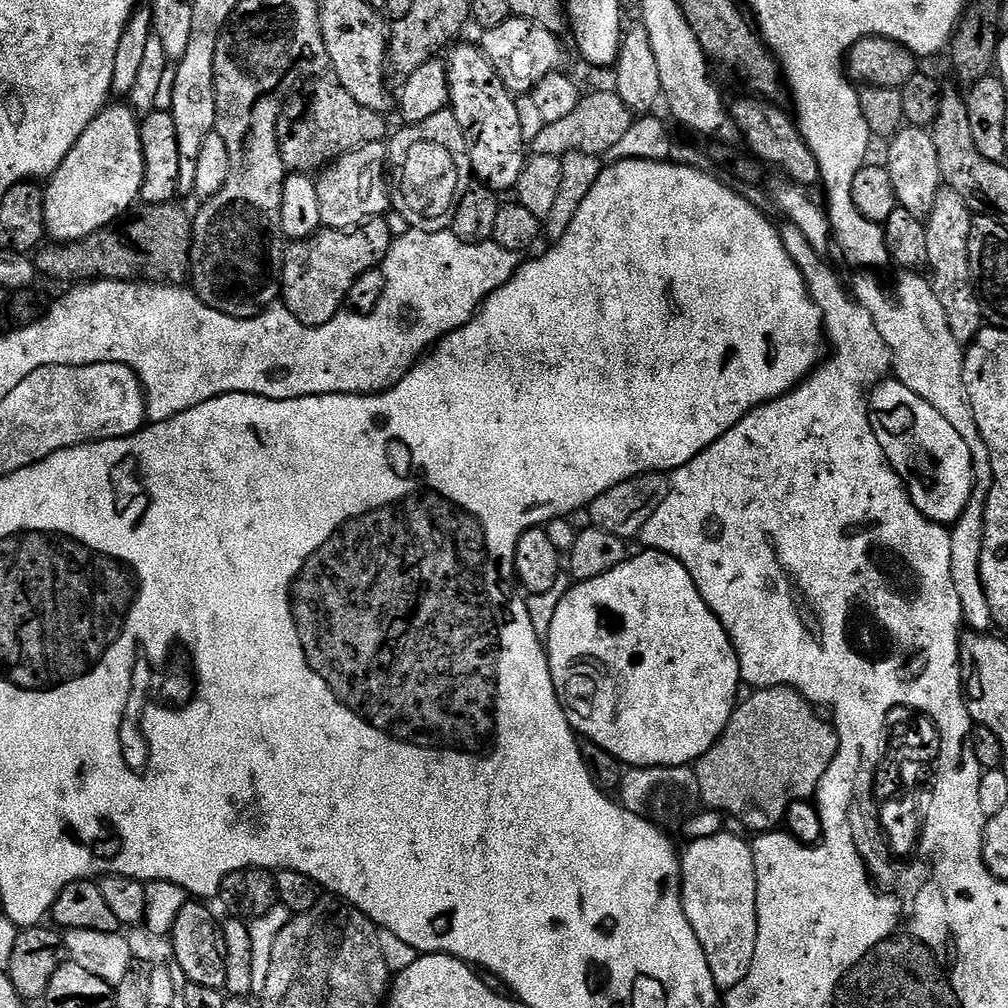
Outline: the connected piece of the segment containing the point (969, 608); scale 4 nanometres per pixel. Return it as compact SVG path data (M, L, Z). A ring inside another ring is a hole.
M904 270L896 280L896 304L884 293L884 288L875 280L875 275L860 274L856 285L851 285L850 292L856 303L861 304L874 318L874 326L878 326L878 334L886 342L890 353L890 368L895 379L901 380L906 387L914 390L918 398L930 402L954 430L958 430L962 442L970 446L972 455L972 493L970 502L966 502L966 510L951 525L950 531L950 578L954 582L956 603L963 623L971 631L987 633L994 621L990 602L982 586L980 563L982 562L982 538L984 537L984 519L986 518L986 502L988 492L992 489L992 459L990 450L978 430L978 422L974 422L974 410L968 401L964 385L964 354L965 349L954 338L950 331L950 322L946 322L946 310L942 310L942 302L938 302L938 294L934 294L931 279L920 277L916 270Z

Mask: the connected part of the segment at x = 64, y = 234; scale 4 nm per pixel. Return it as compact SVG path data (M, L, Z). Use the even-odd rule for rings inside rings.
M120 102L114 104L105 107L104 111L96 115L94 122L82 130L82 138L74 142L70 154L62 158L55 174L47 177L44 188L44 231L55 243L73 244L76 240L102 230L107 224L119 220L140 200L144 177L140 120L128 106Z

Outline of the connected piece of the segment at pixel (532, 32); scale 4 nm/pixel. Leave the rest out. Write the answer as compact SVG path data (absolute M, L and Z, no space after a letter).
M510 18L502 26L483 29L479 47L484 56L492 63L502 82L513 94L528 94L551 72L561 71L564 64L564 48L560 45L561 37L538 26L529 20Z

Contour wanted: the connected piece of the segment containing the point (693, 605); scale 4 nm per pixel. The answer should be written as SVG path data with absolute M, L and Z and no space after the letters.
M640 550L637 556L636 553L629 555L627 560L614 566L614 570L598 578L573 583L562 602L558 602L558 610L554 610L554 622L550 622L546 651L554 690L573 732L587 743L596 744L602 750L606 750L624 766L683 768L695 765L696 761L702 758L702 754L706 754L706 750L710 750L710 746L714 746L714 742L718 742L718 738L726 730L726 722L730 722L741 695L740 663L722 622L710 610L710 606L706 606L702 594L698 594L698 586L694 586L694 578L690 578L686 566L682 566L682 562L664 552Z

